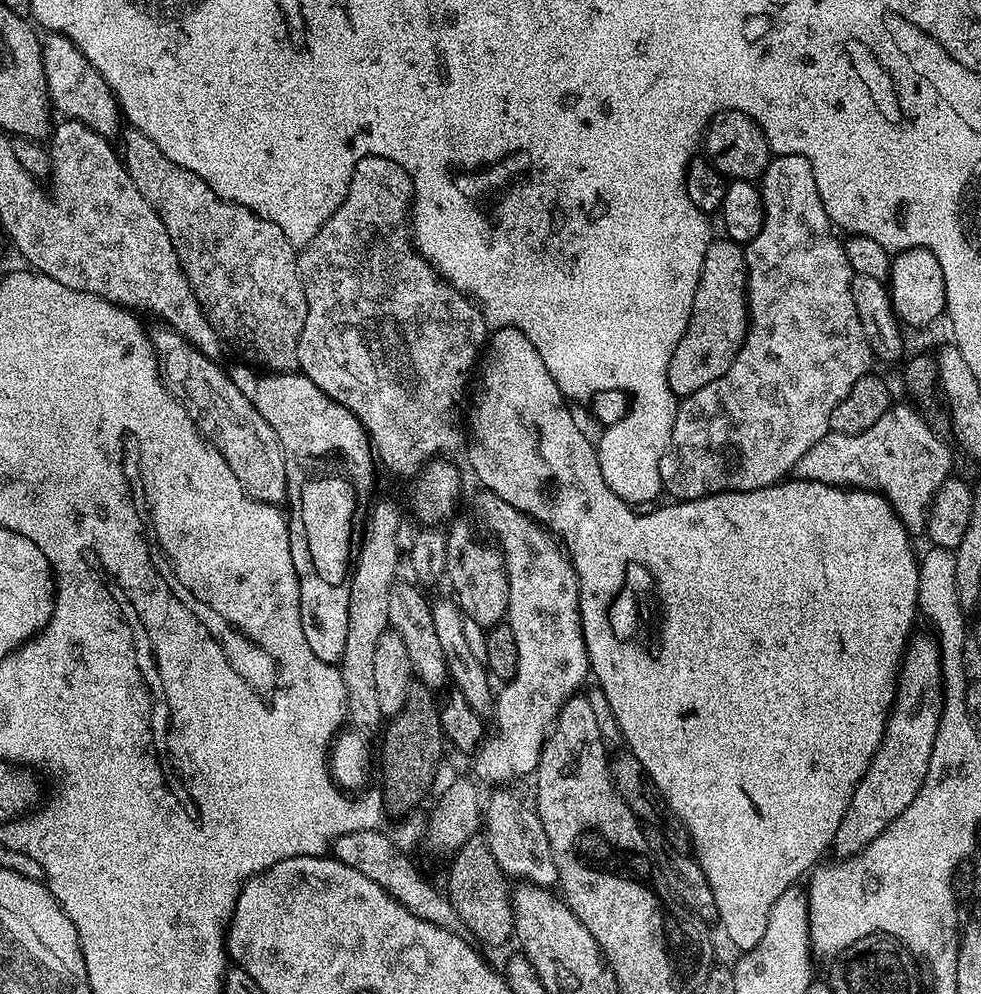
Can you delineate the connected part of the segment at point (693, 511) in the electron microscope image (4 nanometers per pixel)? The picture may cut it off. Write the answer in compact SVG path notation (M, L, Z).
M496 328L496 329L495 329L495 331L493 331L493 332L492 332L492 333L491 333L491 335L489 335L489 337L488 337L488 339L487 339L487 341L486 341L486 351L485 351L485 352L484 352L484 353L483 353L483 356L482 356L482 367L481 367L481 368L480 368L480 369L479 369L479 372L478 372L478 379L477 379L477 380L476 380L476 381L475 381L475 384L474 384L474 392L475 392L475 388L476 388L476 405L474 405L474 406L473 406L473 408L472 408L472 405L471 405L471 408L470 408L470 443L469 443L469 444L468 444L468 445L467 445L467 448L468 448L468 447L469 447L469 448L468 448L468 460L469 460L469 462L470 462L470 463L472 463L472 472L473 472L473 474L474 474L474 475L476 475L476 476L477 476L477 478L478 478L478 479L480 479L480 480L481 480L481 482L482 482L482 483L484 483L484 484L485 484L485 485L484 485L484 486L483 486L483 487L484 487L484 488L485 488L485 489L487 489L487 491L489 491L489 492L492 492L492 493L493 493L493 494L494 494L494 495L496 495L496 496L497 496L497 497L498 497L498 498L502 498L502 499L503 499L503 500L504 500L504 501L505 501L505 502L507 502L507 503L508 503L508 504L509 504L509 505L510 505L510 506L514 506L514 507L515 507L515 508L516 508L516 509L518 509L518 511L520 511L520 512L521 512L521 513L522 513L522 514L526 514L526 515L527 515L527 516L528 516L528 517L530 517L530 519L531 519L531 520L535 520L535 521L536 521L536 523L537 523L537 524L539 524L539 525L541 525L541 526L543 526L543 527L544 527L544 528L545 528L545 529L547 529L547 531L548 531L548 532L549 532L549 533L552 533L552 534L554 534L554 536L555 536L555 539L556 539L556 540L557 540L557 541L559 541L559 543L560 543L560 544L561 544L561 545L562 545L562 547L563 547L563 549L564 549L564 551L565 551L565 552L567 552L567 554L568 554L568 558L569 558L569 560L571 560L571 561L572 561L572 564L573 564L573 566L575 566L575 568L576 568L576 576L577 576L577 577L578 577L578 578L579 578L579 580L580 580L580 621L581 621L581 622L582 622L582 634L583 634L583 635L584 635L584 641L585 641L585 642L586 642L586 650L587 650L587 651L588 651L588 666L589 666L589 669L590 669L590 672L591 672L591 675L592 675L592 676L593 676L593 677L594 677L594 680L595 680L595 676L596 676L596 680L595 680L595 683L596 683L596 684L597 684L597 685L598 685L598 686L599 686L599 687L600 687L600 689L601 689L601 690L602 690L602 691L604 691L604 693L605 693L605 694L606 694L606 702L610 702L610 710L614 710L614 718L615 718L615 719L616 719L616 721L617 721L617 722L618 722L618 726L619 726L619 727L620 727L620 730L621 730L621 733L622 733L622 740L623 740L623 743L624 743L624 744L625 744L625 745L626 745L626 748L627 748L627 751L629 751L629 752L632 752L632 753L634 753L634 754L635 754L635 755L636 755L636 756L637 756L637 757L638 757L638 759L639 759L639 760L640 760L640 761L641 761L641 762L642 762L642 766L643 766L643 767L644 767L644 771L645 771L645 773L646 773L646 775L647 775L647 777L648 777L648 779L649 779L649 781L651 781L651 783L652 783L652 784L653 784L653 785L654 785L654 788L655 788L655 791L656 791L656 792L657 792L657 793L659 793L659 795L660 795L660 796L661 796L661 797L662 797L662 799L663 799L663 801L664 801L664 803L665 803L665 805L667 805L667 807L668 807L668 808L669 808L669 809L670 809L670 812L671 812L671 815L672 815L672 816L673 816L673 817L675 817L675 819L676 819L676 820L677 820L677 821L679 821L679 823L681 823L681 824L683 824L683 825L684 825L684 829L685 829L685 830L687 830L687 831L688 831L688 838L689 838L689 841L690 841L690 844L691 844L691 847L692 847L692 848L693 848L693 849L694 849L694 858L695 858L695 860L696 860L696 861L697 861L697 862L699 862L699 863L700 863L700 868L701 868L701 869L702 869L702 870L703 870L703 871L704 871L704 873L705 873L705 874L706 874L706 878L707 878L707 879L708 879L708 885L710 885L710 887L712 887L712 889L713 889L713 890L714 890L714 902L715 902L715 903L716 903L716 915L717 915L717 917L718 917L718 924L721 924L721 926L722 926L722 927L724 927L724 932L725 932L725 934L726 934L726 935L728 935L728 940L729 940L729 942L730 942L730 943L732 943L732 944L733 944L733 946L734 946L734 947L736 947L736 948L737 948L737 950L738 950L738 951L737 951L737 953L740 953L740 954L743 954L743 953L745 953L745 952L750 952L750 951L752 951L752 950L754 950L754 948L755 948L755 947L756 947L756 946L758 946L758 942L762 942L762 934L766 934L766 922L767 922L767 921L768 921L768 919L769 919L769 918L770 918L770 910L771 910L771 909L772 909L772 907L773 907L773 906L774 906L774 902L778 902L778 898L779 898L779 897L780 897L780 895L782 895L782 893L783 893L783 892L785 892L785 890L787 890L787 889L788 889L788 888L791 888L791 887L793 887L793 885L795 885L795 884L796 884L796 883L797 883L797 881L796 881L796 879L798 879L798 878L799 878L799 876L804 876L804 875L805 875L805 876L804 876L804 877L807 877L807 876L808 876L808 875L809 875L809 873L811 873L811 872L812 872L812 871L813 871L813 869L815 869L815 868L816 868L816 867L817 867L817 865L819 865L819 864L820 864L820 863L821 863L821 860L820 860L820 855L822 855L822 854L823 854L823 852L824 852L824 851L825 851L825 852L826 852L826 853L827 853L827 852L828 852L828 851L829 851L829 849L831 849L831 847L832 847L832 839L833 839L833 838L834 838L834 834L838 834L838 826L839 826L839 825L840 825L840 823L841 823L841 822L842 822L842 818L843 818L843 817L844 817L844 815L845 815L845 814L847 814L847 813L848 813L848 809L849 809L849 808L851 808L851 806L852 806L852 795L853 795L853 794L854 794L854 790L855 790L855 789L856 789L856 787L857 787L857 786L858 786L858 782L859 782L859 781L860 781L860 779L861 779L861 778L862 778L862 777L864 777L864 775L866 775L866 773L867 773L867 772L868 772L868 767L869 767L869 766L870 766L870 762L871 762L871 761L872 761L872 759L873 759L873 758L874 758L874 754L875 754L875 753L876 753L876 751L877 751L877 750L878 750L878 746L879 746L879 745L880 745L880 744L881 744L881 743L882 743L882 742L883 742L883 740L884 740L884 727L885 727L885 725L886 725L886 721L887 721L887 719L888 719L888 714L889 714L889 712L891 712L891 711L892 711L892 703L894 703L894 702L895 702L895 701L896 701L896 677L897 677L897 676L899 676L899 674L900 674L900 662L901 662L901 660L903 660L903 658L904 658L904 650L905 650L905 648L907 648L907 647L908 647L908 642L909 642L909 639L910 639L910 637L911 637L911 636L912 636L912 635L913 635L913 632L914 632L914 629L912 629L912 623L914 623L914 622L915 622L915 620L918 620L918 574L919 574L919 573L920 573L920 566L919 566L919 563L918 563L918 556L917 556L917 553L915 553L915 554L914 554L914 553L912 553L912 544L911 544L911 542L910 542L910 541L908 541L908 540L911 540L911 539L910 539L910 534L909 534L909 532L907 532L907 531L906 531L906 530L905 530L905 528L904 528L904 524L903 524L903 523L902 523L902 521L901 521L901 520L900 520L900 519L899 519L899 518L898 518L898 514L897 514L897 513L896 513L896 511L894 511L894 509L893 509L893 508L892 508L892 503L891 503L891 502L889 502L889 501L888 501L888 499L887 499L887 498L886 498L886 497L885 497L885 496L882 496L882 495L880 495L880 493L879 493L879 492L877 492L877 491L875 491L875 490L861 490L861 489L859 489L859 488L836 488L836 487L834 487L834 485L832 485L832 484L823 484L823 483L822 483L822 482L818 482L818 481L817 481L817 480L802 480L802 479L799 479L799 478L788 478L788 479L785 479L785 480L784 480L784 481L783 481L783 482L781 482L781 483L778 483L778 484L771 484L771 485L770 485L770 486L766 486L766 487L765 487L765 488L759 488L759 489L758 489L758 490L750 490L750 491L749 491L749 492L719 492L719 493L718 493L718 494L714 494L714 495L713 495L713 496L703 496L703 497L702 497L702 498L698 498L698 499L697 499L697 500L681 500L681 501L679 501L679 502L668 502L668 505L666 505L666 506L665 506L665 508L656 508L656 509L654 509L654 510L653 510L653 512L644 512L644 511L648 511L648 510L637 510L637 509L636 509L636 508L635 508L635 507L633 507L633 505L630 505L630 504L628 504L628 503L627 503L627 502L625 502L625 501L623 501L623 500L622 500L622 498L620 498L620 497L618 497L618 496L617 496L617 495L616 495L616 494L614 494L614 493L612 493L612 492L611 492L611 490L610 490L610 486L608 486L608 485L607 485L607 484L606 484L606 480L605 480L605 478L604 478L604 477L603 477L603 476L602 476L602 470L600 470L600 469L599 469L599 454L598 454L598 452L597 452L597 445L596 445L596 444L595 444L595 443L594 443L594 440L593 440L593 437L592 437L592 438L590 438L590 437L588 437L588 436L587 436L587 434L586 434L586 433L584 433L584 432L583 432L583 430L582 430L582 429L580 429L580 424L579 424L579 422L578 422L578 421L576 421L576 420L575 420L575 418L574 418L574 417L572 417L572 412L571 412L571 410L570 410L570 409L568 409L568 408L567 408L567 406L568 406L568 407L569 407L569 405L568 405L568 404L567 404L567 403L566 403L566 396L565 396L565 393L563 393L563 392L561 392L561 390L560 390L560 384L559 384L559 383L558 383L558 382L554 382L554 378L553 378L553 377L552 377L552 375L551 375L551 374L550 374L550 370L546 370L546 362L545 362L545 361L544 361L544 359L543 359L543 358L542 358L542 354L538 354L538 350L537 350L537 349L536 349L536 344L535 344L535 343L534 343L534 342L530 342L530 338L529 338L529 337L528 337L528 336L527 336L527 335L526 335L526 334L522 334L522 330L521 330L521 329L520 329L520 328Z

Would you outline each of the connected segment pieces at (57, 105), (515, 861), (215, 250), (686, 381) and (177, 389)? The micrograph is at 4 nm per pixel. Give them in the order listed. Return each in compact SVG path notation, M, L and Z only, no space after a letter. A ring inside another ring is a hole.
M52 34L47 38L49 40L45 39L42 47L44 50L44 73L51 107L61 117L77 120L90 126L90 130L111 137L112 131L116 127L118 127L117 129L121 127L122 113L118 97L112 91L109 81L105 80L104 73L99 72L96 65L90 63L88 57L80 53L80 48L74 46L72 40L67 40L65 36L59 34Z
M496 790L482 808L482 832L486 837L490 850L503 870L505 876L515 878L520 882L536 884L540 888L551 889L558 881L558 870L554 866L554 854L550 850L550 838L546 838L546 830L538 818L535 807L528 806L524 812L524 804L512 792Z
M128 126L118 143L118 152L124 168L130 174L134 186L152 204L153 210L162 218L166 234L174 242L178 262L214 330L225 345L237 348L243 359L252 366L263 366L273 372L291 373L298 365L298 338L306 322L306 294L300 281L298 249L288 241L286 234L274 222L259 216L255 210L240 203L224 200L214 194L198 174L170 162L168 153L152 141L143 130Z
M719 239L705 247L694 306L688 313L688 329L672 349L668 367L669 391L679 398L694 394L702 390L702 386L710 386L710 382L722 378L722 374L730 370L748 333L748 271L744 248L733 240Z
M156 326L156 329L151 329L150 339L155 363L160 366L160 379L164 381L164 387L168 389L171 399L190 414L201 436L220 451L222 458L226 458L230 470L234 470L234 478L238 478L248 495L261 504L283 505L283 500L289 499L290 493L286 478L286 458L282 442L278 442L278 434L274 434L274 426L270 426L266 418L262 418L262 414L254 410L250 398L246 398L246 394L242 394L242 390L234 386L227 371L223 367L220 369L221 365L217 361L206 358L202 350L190 346L190 342L182 338L182 334L167 326Z

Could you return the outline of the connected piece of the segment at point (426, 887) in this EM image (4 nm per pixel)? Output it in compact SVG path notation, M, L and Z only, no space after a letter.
M357 827L348 834L342 834L333 842L331 855L342 861L346 866L354 866L358 874L366 874L370 882L378 882L382 890L394 897L397 902L404 904L418 918L430 922L434 926L442 926L442 930L460 932L462 925L454 906L448 901L447 895L442 894L416 869L416 864L411 860L409 853L396 843L391 835L384 830L371 828L364 830Z

